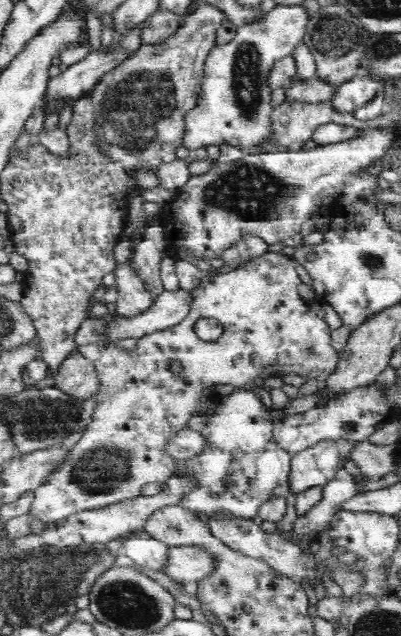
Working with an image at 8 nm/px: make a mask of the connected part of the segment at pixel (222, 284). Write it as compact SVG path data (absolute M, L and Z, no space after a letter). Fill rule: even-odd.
M268 251L227 273L203 273L199 285L190 291L192 302L181 323L139 338L134 349L99 343L77 346L77 352L95 366L100 381L92 420L72 447L67 463L59 465L53 475L34 490L29 517L45 526L61 524L75 513L139 497L147 482L172 477L177 460L167 457L162 447L176 431L187 428L187 421L194 417L203 395L203 387L229 384L235 390L251 390L257 385L263 387L267 376L279 375L282 378L288 373L299 373L305 379L325 382L335 371L339 355L331 345L331 329L327 321L321 319L299 295L297 287L301 277L295 272L296 265L293 257ZM203 317L217 319L223 328L217 340L204 341L195 333L193 325ZM171 359L181 361L181 375L173 375L168 370Z

